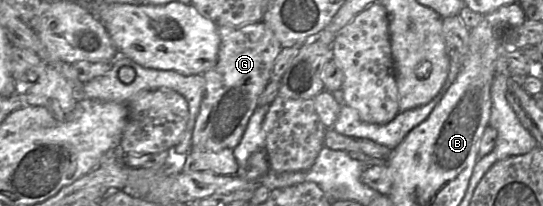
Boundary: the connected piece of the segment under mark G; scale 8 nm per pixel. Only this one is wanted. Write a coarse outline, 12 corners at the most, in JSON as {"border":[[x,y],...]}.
{"border":[[264,21],[218,26],[195,151],[233,150],[282,48]]}

